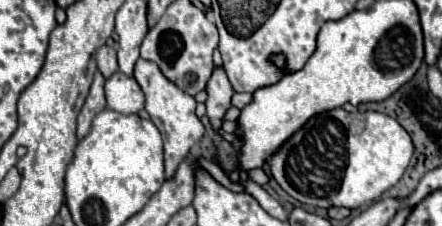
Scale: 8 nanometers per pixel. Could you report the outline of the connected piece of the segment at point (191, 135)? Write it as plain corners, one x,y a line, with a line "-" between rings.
139,58
137,66
135,66
135,80
141,86
143,94
145,94
145,110
149,112
149,120
159,128
159,132
163,134
163,142
165,142
165,178
173,178
177,166
183,162
183,158
187,158
191,146
203,136
205,128
201,124
201,120
195,114
195,98
183,94
183,90
179,90
177,86
171,86
171,82
167,82
167,78
163,78
159,66
155,66
155,62
147,62
143,58

